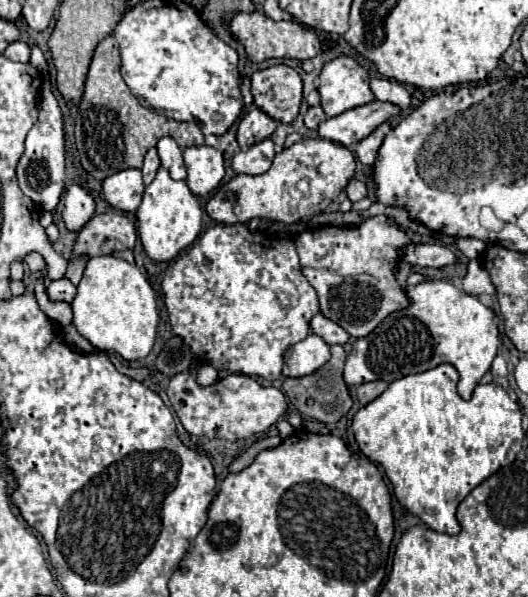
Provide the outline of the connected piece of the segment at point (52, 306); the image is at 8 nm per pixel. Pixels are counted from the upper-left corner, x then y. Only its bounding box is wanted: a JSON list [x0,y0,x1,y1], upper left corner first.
[35,278,73,326]

